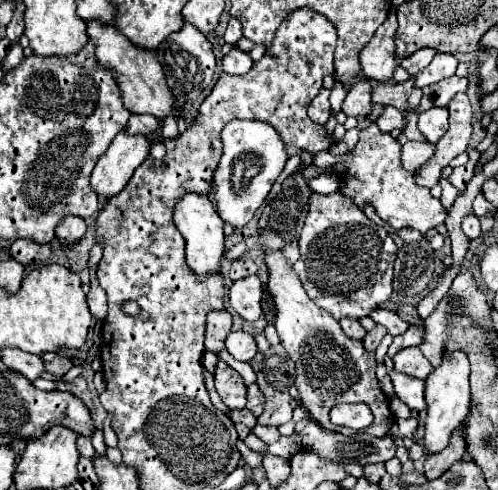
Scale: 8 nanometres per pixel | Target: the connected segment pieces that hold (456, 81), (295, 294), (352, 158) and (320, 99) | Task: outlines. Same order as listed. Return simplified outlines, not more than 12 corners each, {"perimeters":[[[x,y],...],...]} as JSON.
{"perimeters":[[[451,76],[423,90],[417,114],[431,106],[449,106],[455,94],[467,92],[469,78]],[[267,252],[275,328],[297,366],[301,404],[321,428],[365,402],[367,434],[395,418],[375,354],[315,306],[281,252]],[[375,122],[345,164],[341,192],[371,202],[395,230],[427,234],[447,218],[441,200],[403,168],[401,144]],[[321,90],[309,104],[309,118],[317,124],[329,120],[331,90]]]}

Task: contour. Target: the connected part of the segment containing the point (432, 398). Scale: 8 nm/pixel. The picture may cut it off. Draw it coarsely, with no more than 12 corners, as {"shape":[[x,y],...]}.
{"shape":[[443,354],[425,380],[425,448],[441,452],[471,406],[469,358]]}

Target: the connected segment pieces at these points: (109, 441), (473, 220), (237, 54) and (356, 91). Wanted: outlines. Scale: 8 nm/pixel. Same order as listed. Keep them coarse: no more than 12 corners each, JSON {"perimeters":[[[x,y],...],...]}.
{"perimeters":[[[107,415],[103,425],[105,443],[117,447],[118,438],[111,427],[113,416]],[[465,216],[461,228],[469,240],[481,236],[479,218]],[[233,48],[223,56],[223,72],[247,74],[253,66],[249,54]],[[371,82],[351,84],[341,110],[347,116],[373,112]]]}

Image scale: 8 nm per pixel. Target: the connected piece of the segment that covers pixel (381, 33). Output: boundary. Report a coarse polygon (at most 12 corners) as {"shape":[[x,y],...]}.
{"shape":[[391,10],[361,50],[361,70],[375,84],[397,68],[393,44],[397,18]]}

